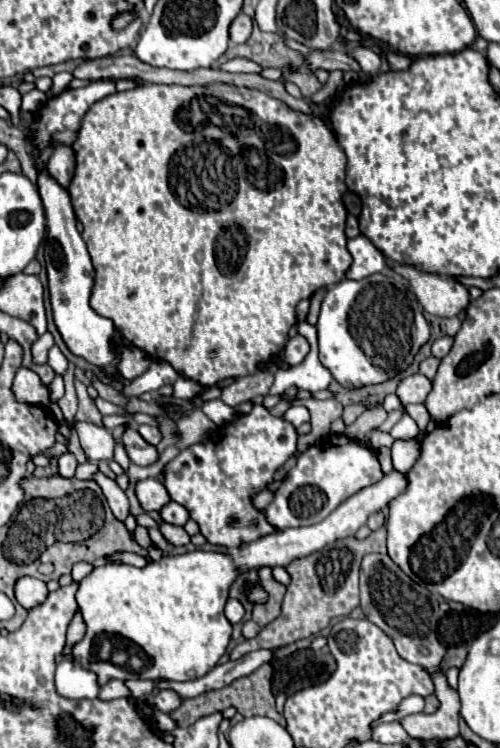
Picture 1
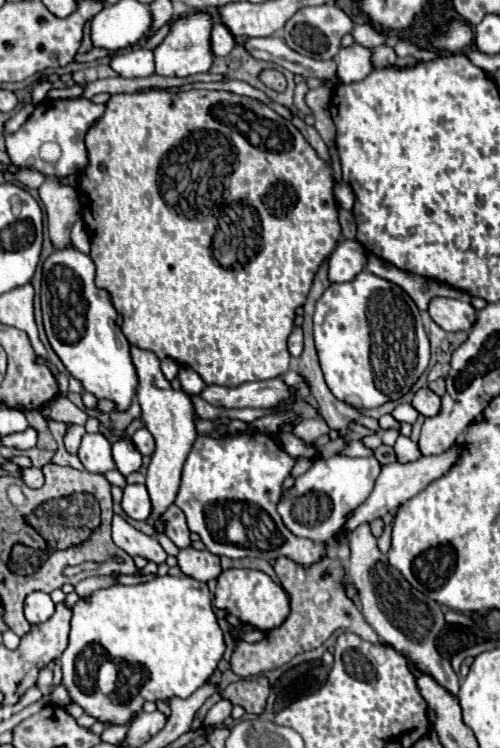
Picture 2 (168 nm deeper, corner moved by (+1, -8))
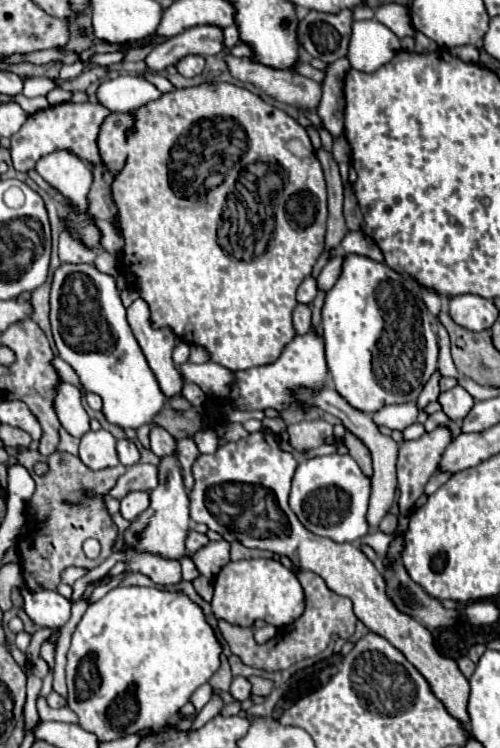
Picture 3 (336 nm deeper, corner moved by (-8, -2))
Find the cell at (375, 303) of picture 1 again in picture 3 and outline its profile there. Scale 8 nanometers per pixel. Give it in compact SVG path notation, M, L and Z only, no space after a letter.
M346 254L342 274L332 290L326 292L322 308L322 336L326 342L326 362L336 392L354 408L374 414L386 404L404 404L418 398L422 386L428 382L438 366L438 342L432 328L432 318L416 294L414 282L386 264Z

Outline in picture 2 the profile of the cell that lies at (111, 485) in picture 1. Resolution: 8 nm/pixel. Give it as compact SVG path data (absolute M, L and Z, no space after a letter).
M113 516L113 542L115 542L115 546L119 546L123 552L127 552L133 558L141 556L155 564L163 564L167 558L165 550L161 548L161 544L155 538L151 538L143 532L137 532L121 516Z

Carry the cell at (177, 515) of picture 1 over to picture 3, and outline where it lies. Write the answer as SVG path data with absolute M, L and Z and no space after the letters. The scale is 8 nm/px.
M190 530L188 536L186 536L186 550L190 554L194 554L194 550L200 550L202 546L206 546L206 542L208 542L208 538L204 534L200 534L196 530Z

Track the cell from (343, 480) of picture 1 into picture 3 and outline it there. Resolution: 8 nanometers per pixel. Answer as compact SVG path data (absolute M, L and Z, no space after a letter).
M330 454L302 460L292 478L290 508L298 520L314 534L332 538L334 542L358 542L366 532L366 510L370 496L370 478L350 454Z

